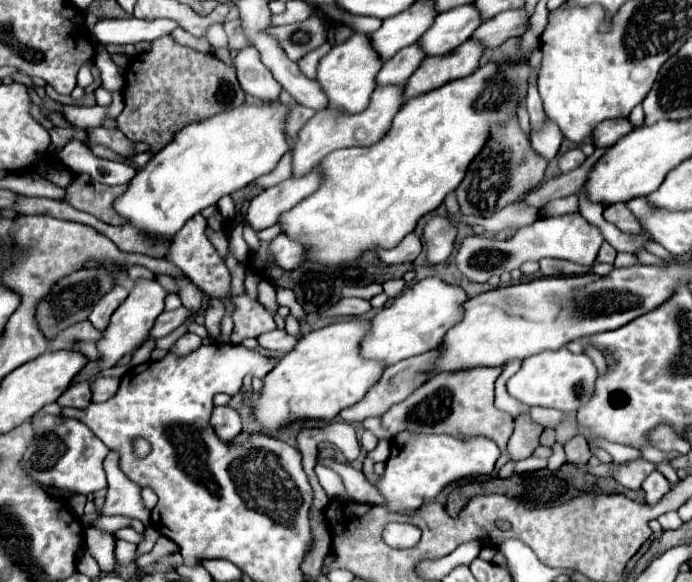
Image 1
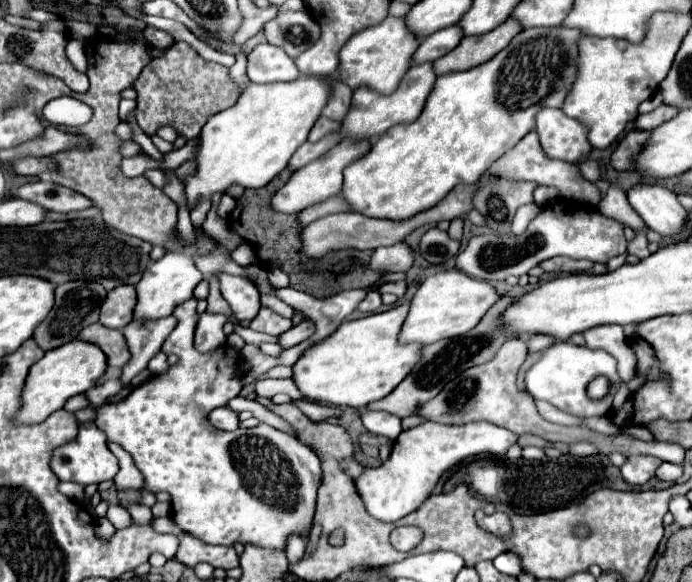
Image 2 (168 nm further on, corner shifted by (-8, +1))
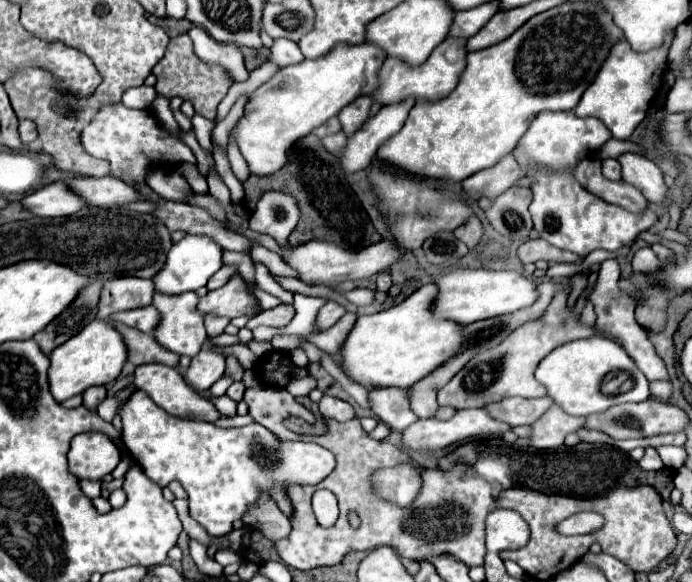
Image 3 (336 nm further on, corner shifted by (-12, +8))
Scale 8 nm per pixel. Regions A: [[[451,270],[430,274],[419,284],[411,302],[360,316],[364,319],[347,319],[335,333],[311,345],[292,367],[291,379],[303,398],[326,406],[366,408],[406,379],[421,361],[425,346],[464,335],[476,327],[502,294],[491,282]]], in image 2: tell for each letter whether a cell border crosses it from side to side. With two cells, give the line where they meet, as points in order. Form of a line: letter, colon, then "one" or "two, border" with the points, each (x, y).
A: two, border (411, 302), (400, 328), (398, 339), (405, 343), (419, 342), (425, 345)

